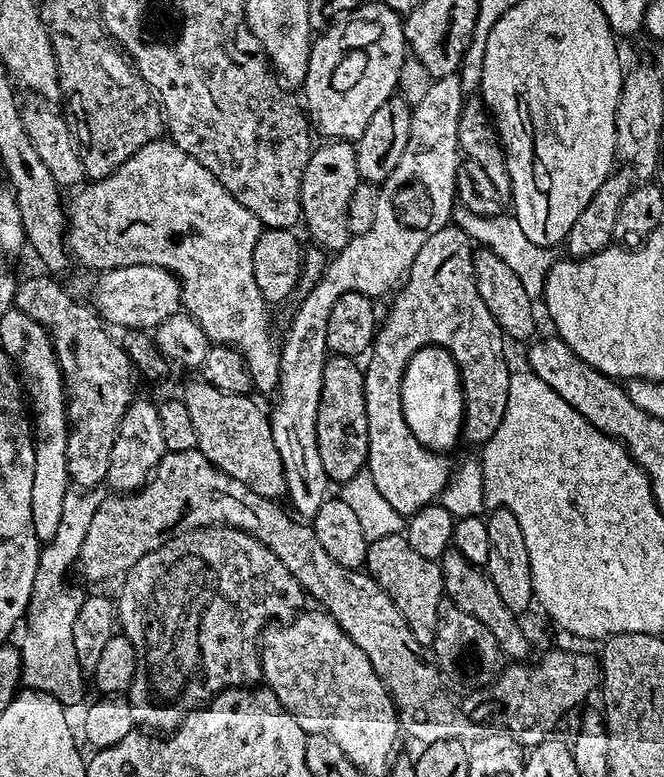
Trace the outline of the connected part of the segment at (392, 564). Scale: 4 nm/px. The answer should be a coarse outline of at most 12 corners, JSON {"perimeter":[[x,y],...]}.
{"perimeter":[[406,535],[369,543],[366,571],[417,641],[435,645],[439,563]]}

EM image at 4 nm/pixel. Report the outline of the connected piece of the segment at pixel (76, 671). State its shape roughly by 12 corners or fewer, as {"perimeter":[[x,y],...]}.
{"perimeter":[[76,588],[56,591],[18,646],[23,685],[78,705]]}

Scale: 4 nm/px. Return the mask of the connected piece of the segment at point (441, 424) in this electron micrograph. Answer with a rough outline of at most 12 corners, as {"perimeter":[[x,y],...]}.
{"perimeter":[[441,346],[404,367],[400,401],[412,436],[448,450],[462,440],[464,386]]}

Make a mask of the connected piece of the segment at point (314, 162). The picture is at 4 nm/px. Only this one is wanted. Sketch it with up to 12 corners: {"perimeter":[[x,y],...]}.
{"perimeter":[[336,138],[302,174],[300,214],[317,245],[349,247],[362,183],[355,147]]}

